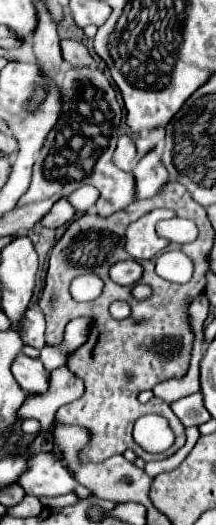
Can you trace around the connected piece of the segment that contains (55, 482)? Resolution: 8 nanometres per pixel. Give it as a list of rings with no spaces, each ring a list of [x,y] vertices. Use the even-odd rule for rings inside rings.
[[[37,452],[29,456],[27,470],[19,476],[19,484],[27,494],[37,498],[69,492],[75,492],[80,498],[91,496],[91,492],[87,492],[87,488],[78,484],[63,464],[59,464],[53,452]]]

